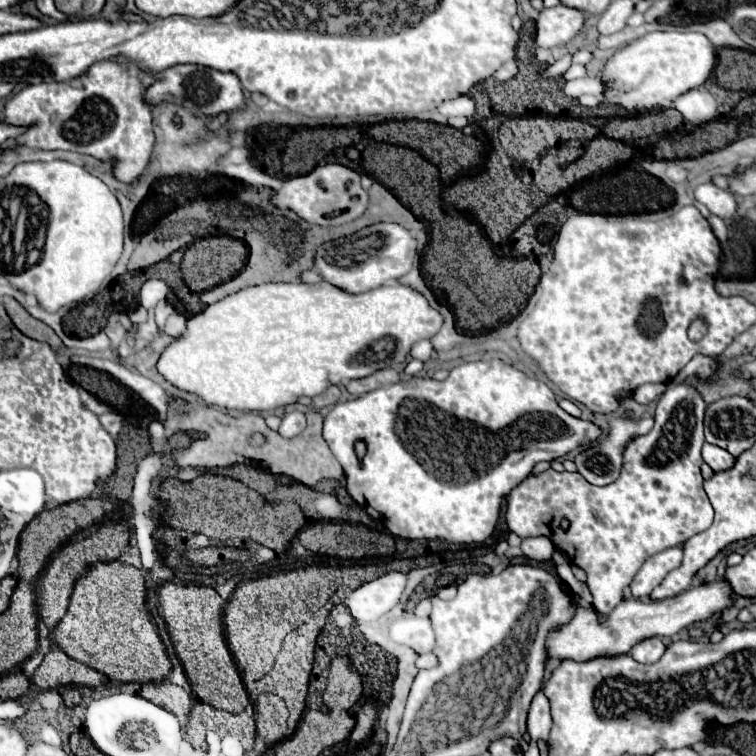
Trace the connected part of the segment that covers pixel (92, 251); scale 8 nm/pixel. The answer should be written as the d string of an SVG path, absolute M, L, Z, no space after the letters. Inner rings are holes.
M35 161L19 163L3 183L17 183L35 191L49 209L47 241L41 259L23 273L7 273L13 287L33 295L29 299L55 313L93 299L120 276L111 277L111 273L123 251L123 213L117 197L101 179L75 163ZM105 277L109 277L110 284L104 284Z

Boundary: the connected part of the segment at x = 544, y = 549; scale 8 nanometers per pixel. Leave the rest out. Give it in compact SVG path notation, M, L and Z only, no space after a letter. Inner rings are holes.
M545 535L525 537L521 543L521 551L525 557L529 557L533 561L549 561L551 553L553 553L553 543Z

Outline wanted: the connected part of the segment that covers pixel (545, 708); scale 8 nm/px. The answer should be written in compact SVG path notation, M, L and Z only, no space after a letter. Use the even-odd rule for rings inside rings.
M539 691L533 697L531 709L529 709L529 719L527 719L527 731L531 735L531 739L547 739L549 737L549 729L551 729L551 707L549 707L549 699Z

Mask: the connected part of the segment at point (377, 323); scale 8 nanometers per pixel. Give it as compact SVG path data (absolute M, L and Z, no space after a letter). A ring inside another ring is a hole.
M327 281L319 283L319 285L305 285L305 283L265 283L265 285L255 285L255 287L247 287L247 289L241 289L229 297L225 297L223 301L217 301L209 307L205 307L201 313L197 313L195 317L191 317L187 321L187 333L177 337L173 341L173 345L169 345L169 349L165 349L165 353L161 355L159 363L157 363L157 369L159 373L171 383L175 385L179 391L185 391L185 393L191 393L191 395L197 395L201 397L205 403L209 405L219 405L221 409L235 409L235 411L275 411L277 407L283 407L283 405L293 405L297 401L297 397L301 395L307 395L307 397L315 397L319 393L323 393L331 383L337 385L341 383L343 379L363 379L379 369L385 369L387 365L391 367L391 363L395 365L405 365L407 359L409 359L409 351L413 347L413 343L417 341L423 341L423 339L431 339L433 335L439 333L439 329L443 327L443 315L433 309L427 301L427 297L409 287L409 285L383 285L383 287L377 287L377 289L371 289L371 291L365 291L365 293L347 293L335 285L329 285Z

